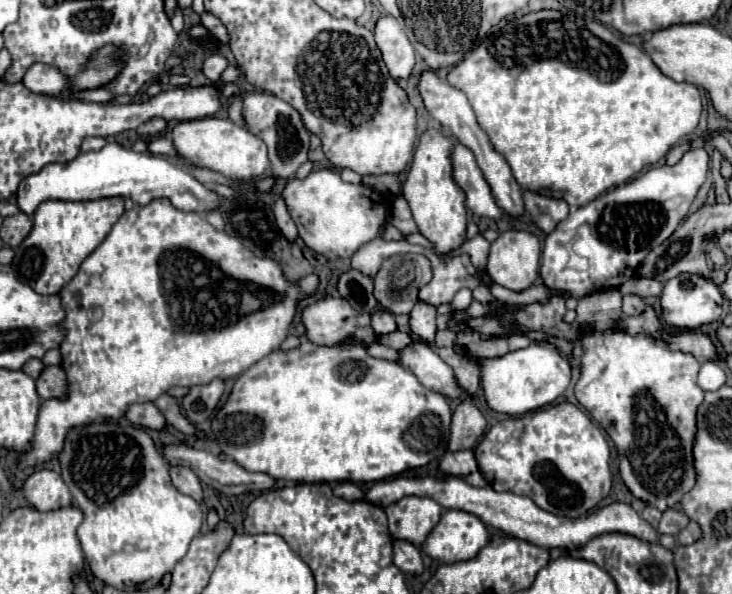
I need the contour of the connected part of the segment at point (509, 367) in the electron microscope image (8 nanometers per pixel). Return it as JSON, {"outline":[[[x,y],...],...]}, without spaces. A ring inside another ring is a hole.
{"outline":[[[529,345],[527,349],[519,349],[507,353],[501,359],[487,359],[483,363],[483,389],[485,399],[493,411],[507,415],[525,415],[529,411],[541,409],[561,397],[571,381],[569,363],[553,349],[541,345]]]}

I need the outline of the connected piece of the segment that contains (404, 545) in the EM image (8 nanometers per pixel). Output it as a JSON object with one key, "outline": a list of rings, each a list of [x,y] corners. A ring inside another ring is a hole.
{"outline":[[[393,541],[393,563],[405,571],[405,573],[421,573],[423,571],[423,561],[419,549],[409,543],[409,541]]]}

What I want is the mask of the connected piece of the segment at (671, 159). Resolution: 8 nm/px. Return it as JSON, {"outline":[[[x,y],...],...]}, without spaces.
{"outline":[[[685,141],[685,143],[675,145],[675,147],[673,147],[673,149],[667,153],[667,165],[675,165],[675,163],[679,163],[679,159],[683,157],[683,153],[685,153],[687,149],[691,149],[687,141]]]}

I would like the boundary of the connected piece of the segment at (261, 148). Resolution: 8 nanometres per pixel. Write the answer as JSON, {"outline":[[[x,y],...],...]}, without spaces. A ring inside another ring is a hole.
{"outline":[[[205,117],[195,121],[183,121],[177,123],[171,129],[171,139],[177,155],[185,159],[187,163],[193,163],[195,167],[205,167],[211,171],[217,171],[229,179],[237,181],[251,181],[265,175],[267,163],[267,147],[265,143],[251,135],[245,127],[219,117]]]}

